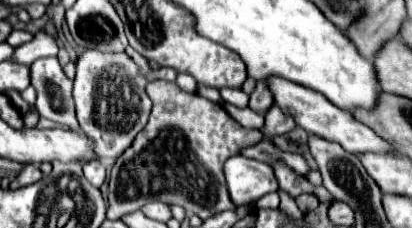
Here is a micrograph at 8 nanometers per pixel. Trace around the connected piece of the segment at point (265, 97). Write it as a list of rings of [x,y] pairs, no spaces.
[[[258,81],[254,93],[250,95],[250,103],[248,103],[248,107],[250,107],[252,111],[264,115],[272,105],[274,105],[274,103],[272,103],[272,93],[268,91],[268,87],[266,87],[264,81]]]

